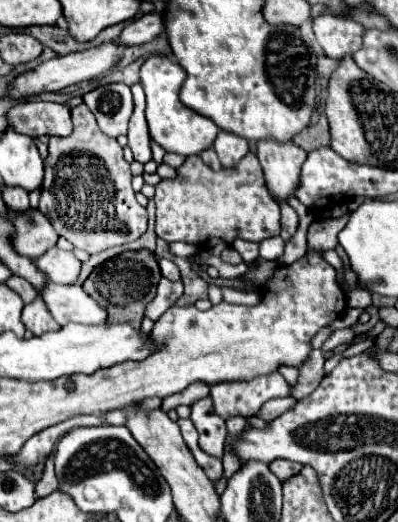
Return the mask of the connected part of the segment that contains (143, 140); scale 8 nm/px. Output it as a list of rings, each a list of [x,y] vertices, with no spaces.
[[[135,83],[131,91],[133,91],[135,109],[133,109],[133,115],[129,121],[129,133],[127,133],[129,147],[137,161],[147,163],[151,159],[151,137],[149,137],[149,129],[145,121],[145,93],[139,83]]]

